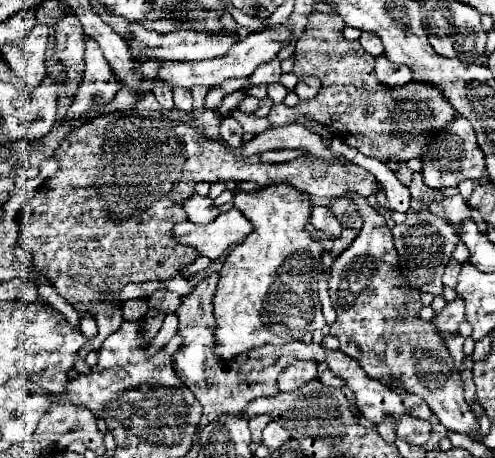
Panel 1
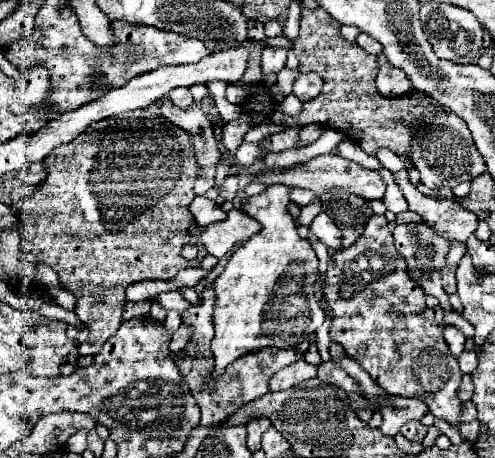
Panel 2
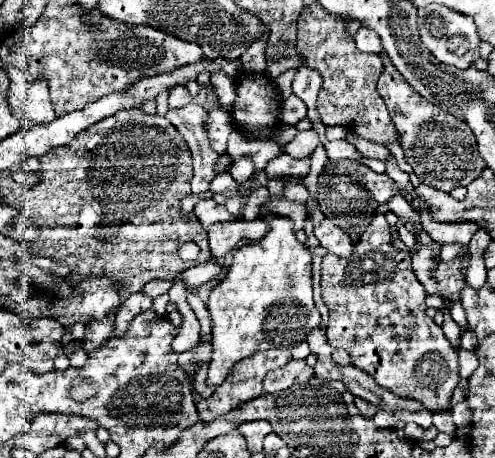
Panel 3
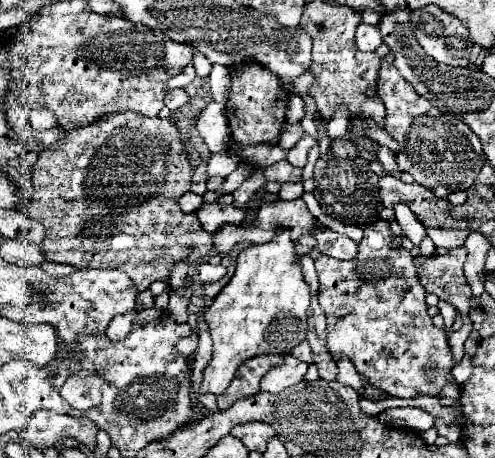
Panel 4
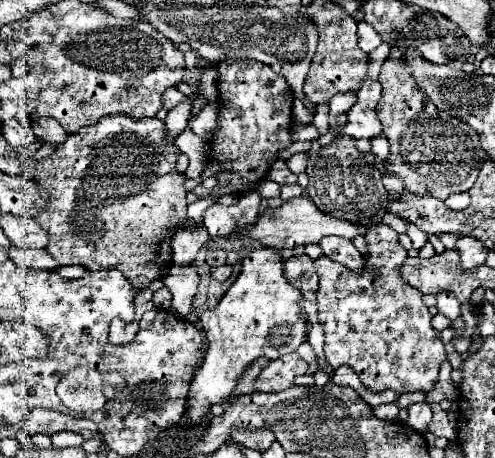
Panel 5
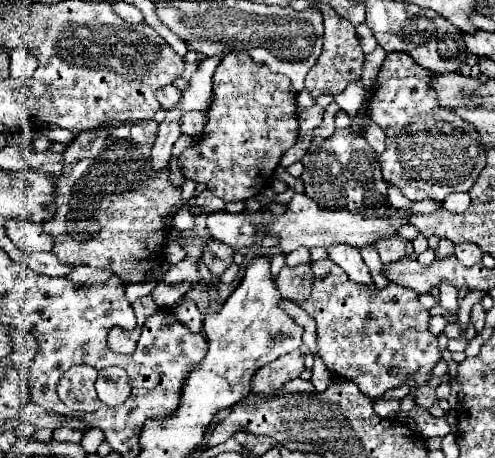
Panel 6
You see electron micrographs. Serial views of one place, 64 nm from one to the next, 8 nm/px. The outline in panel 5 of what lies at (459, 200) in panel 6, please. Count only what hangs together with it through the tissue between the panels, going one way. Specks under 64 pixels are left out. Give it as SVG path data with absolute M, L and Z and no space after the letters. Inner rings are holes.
M464 192L464 194L452 194L452 196L448 196L444 200L444 204L448 208L452 208L452 210L464 210L470 204L470 196L468 196L468 192Z

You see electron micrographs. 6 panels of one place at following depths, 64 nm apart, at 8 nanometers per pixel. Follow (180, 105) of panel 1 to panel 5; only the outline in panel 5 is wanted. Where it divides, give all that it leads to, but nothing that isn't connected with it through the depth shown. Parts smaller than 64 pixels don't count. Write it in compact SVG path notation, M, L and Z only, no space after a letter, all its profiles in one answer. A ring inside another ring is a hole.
M168 88L168 90L162 92L162 106L170 110L170 108L178 106L184 98L186 98L186 96L184 96L180 90L176 90L176 88Z

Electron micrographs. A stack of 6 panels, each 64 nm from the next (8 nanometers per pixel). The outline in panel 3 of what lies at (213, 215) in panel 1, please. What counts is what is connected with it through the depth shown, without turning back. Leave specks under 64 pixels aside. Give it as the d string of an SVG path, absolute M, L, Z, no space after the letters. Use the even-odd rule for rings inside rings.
M200 200L194 208L194 216L200 220L204 228L210 228L212 224L218 224L218 222L234 220L234 216L224 206L216 204L214 200Z

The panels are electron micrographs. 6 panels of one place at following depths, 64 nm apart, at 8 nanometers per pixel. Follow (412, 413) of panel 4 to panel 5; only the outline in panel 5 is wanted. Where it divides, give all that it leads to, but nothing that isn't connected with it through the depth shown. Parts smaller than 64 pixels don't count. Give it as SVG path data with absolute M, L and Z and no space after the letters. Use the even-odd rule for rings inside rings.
M412 404L408 408L408 420L406 422L414 430L422 432L430 424L430 420L432 420L432 406L430 404Z

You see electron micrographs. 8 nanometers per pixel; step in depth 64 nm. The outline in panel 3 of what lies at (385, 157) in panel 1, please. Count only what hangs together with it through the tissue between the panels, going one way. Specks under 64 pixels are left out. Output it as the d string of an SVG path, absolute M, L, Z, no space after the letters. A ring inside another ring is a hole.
M316 2L306 6L298 20L298 46L304 52L306 66L318 70L322 76L318 112L326 126L344 124L346 128L350 128L352 134L360 134L366 140L382 144L398 140L386 104L380 100L376 88L383 70L382 60L378 54L358 52L354 36L346 32L346 20L340 20L340 16L324 12L324 8L320 8L320 4Z

